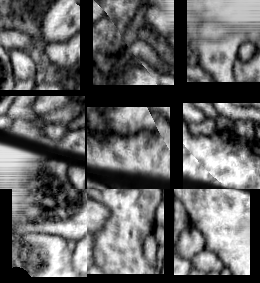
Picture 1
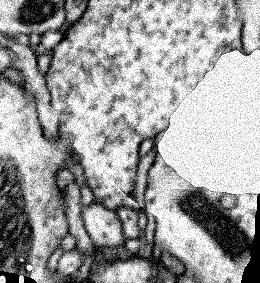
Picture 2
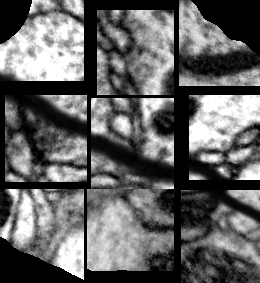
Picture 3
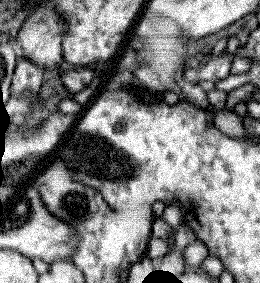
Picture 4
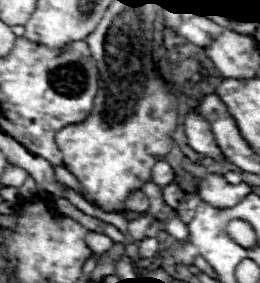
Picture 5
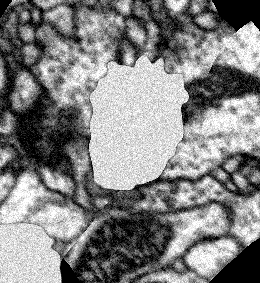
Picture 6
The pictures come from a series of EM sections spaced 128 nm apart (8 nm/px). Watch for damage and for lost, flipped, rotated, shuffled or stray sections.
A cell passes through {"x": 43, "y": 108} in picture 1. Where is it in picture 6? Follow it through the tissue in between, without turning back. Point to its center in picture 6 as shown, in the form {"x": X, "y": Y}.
{"x": 5, "y": 182}

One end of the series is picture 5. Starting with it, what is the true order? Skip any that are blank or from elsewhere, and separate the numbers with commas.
5, 4, 1, 6, 3, 2

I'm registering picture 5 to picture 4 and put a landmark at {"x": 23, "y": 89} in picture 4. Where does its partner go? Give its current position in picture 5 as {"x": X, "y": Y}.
{"x": 216, "y": 41}

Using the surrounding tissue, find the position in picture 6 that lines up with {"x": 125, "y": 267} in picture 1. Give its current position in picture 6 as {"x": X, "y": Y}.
{"x": 246, "y": 236}

